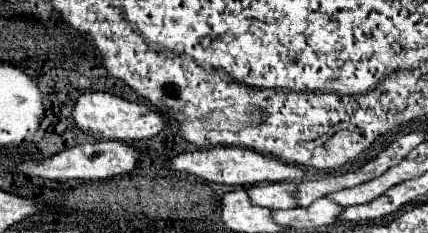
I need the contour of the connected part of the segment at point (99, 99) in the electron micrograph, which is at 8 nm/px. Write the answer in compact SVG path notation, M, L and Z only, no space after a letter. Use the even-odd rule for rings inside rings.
M103 92L83 94L75 104L73 118L75 118L77 128L81 128L83 132L91 132L93 136L99 136L105 140L121 140L121 142L147 140L147 138L157 136L165 128L165 120L157 112L153 112L149 106L133 104L119 96L103 94Z

